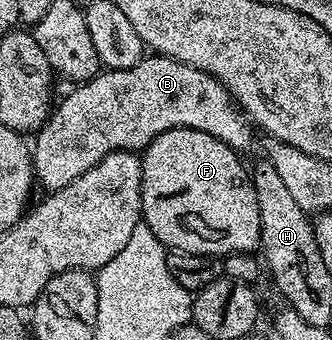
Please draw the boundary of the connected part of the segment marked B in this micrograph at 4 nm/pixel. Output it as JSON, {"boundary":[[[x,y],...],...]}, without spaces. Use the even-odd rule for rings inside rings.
{"boundary":[[[149,54],[130,69],[102,70],[89,80],[78,83],[74,88],[77,89],[62,104],[60,101],[52,109],[47,123],[36,133],[37,141],[32,141],[31,144],[36,183],[40,187],[42,184],[46,188],[44,191],[49,194],[70,185],[112,152],[140,153],[152,140],[159,138],[159,134],[167,130],[176,128],[203,130],[203,134],[219,138],[219,142],[231,146],[238,154],[245,154],[253,144],[254,125],[250,123],[221,81],[195,66],[187,66],[170,56]]]}

